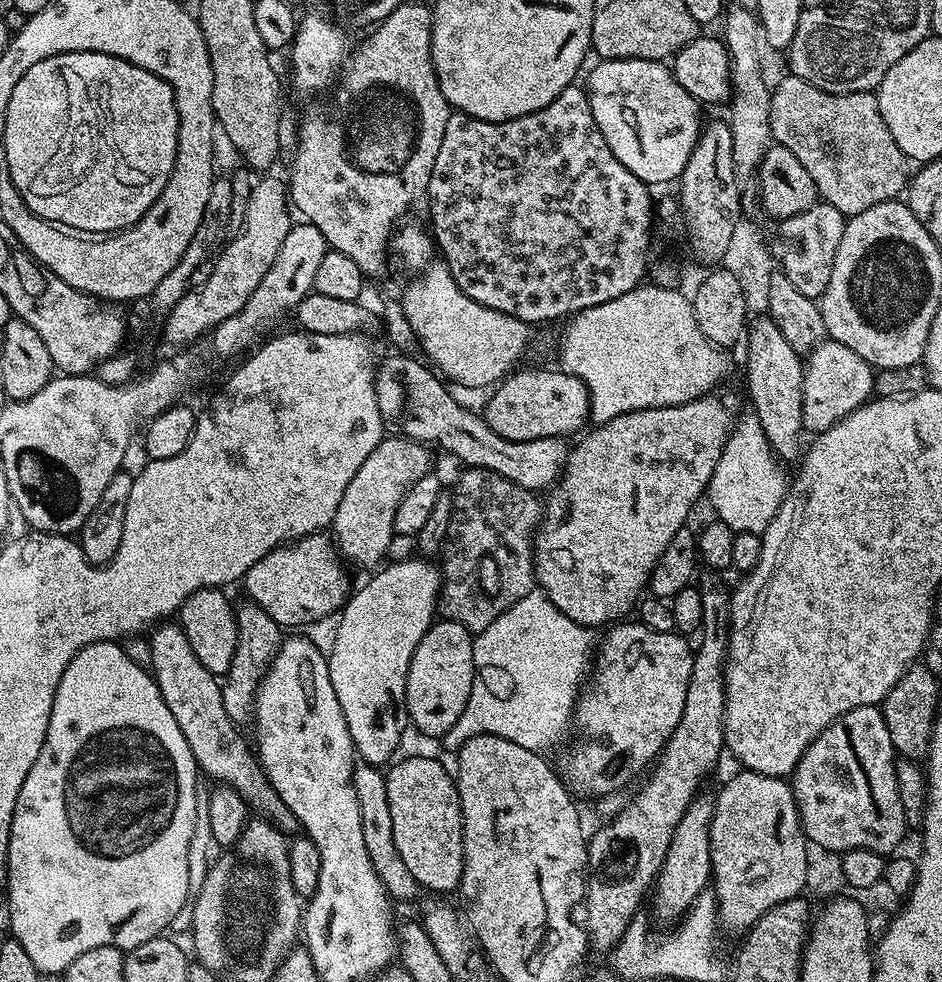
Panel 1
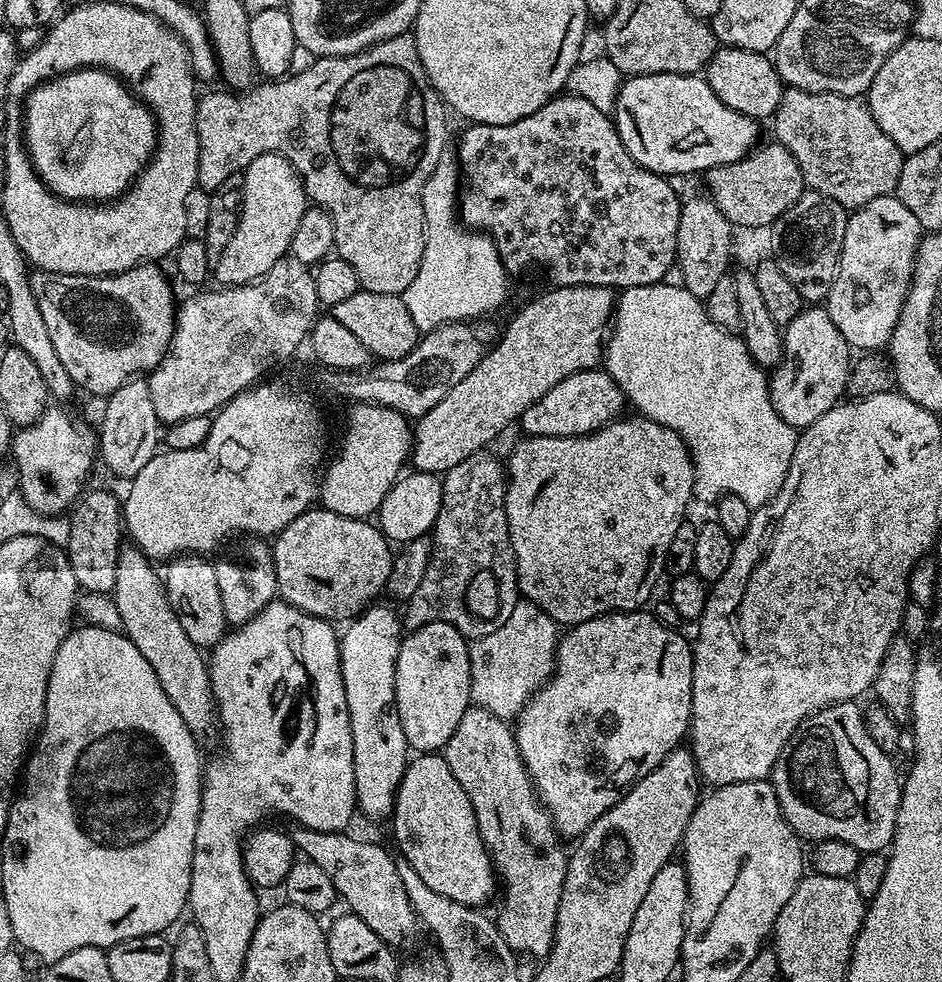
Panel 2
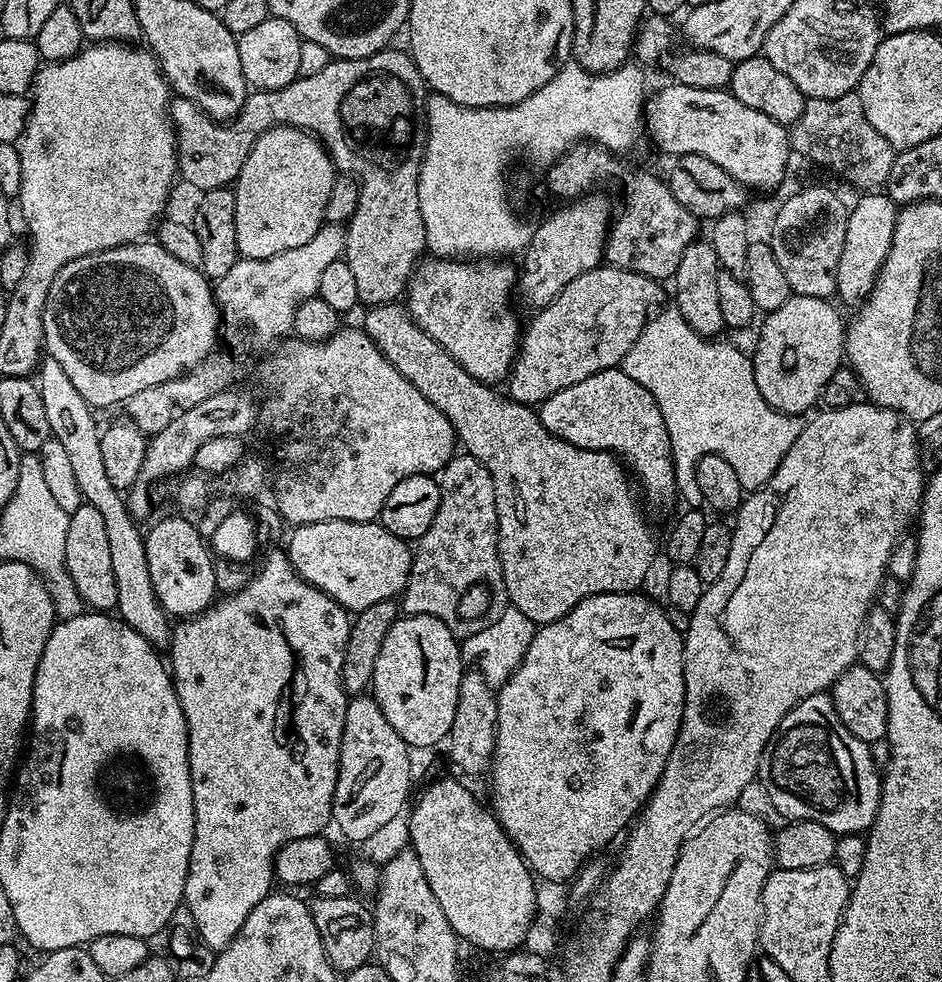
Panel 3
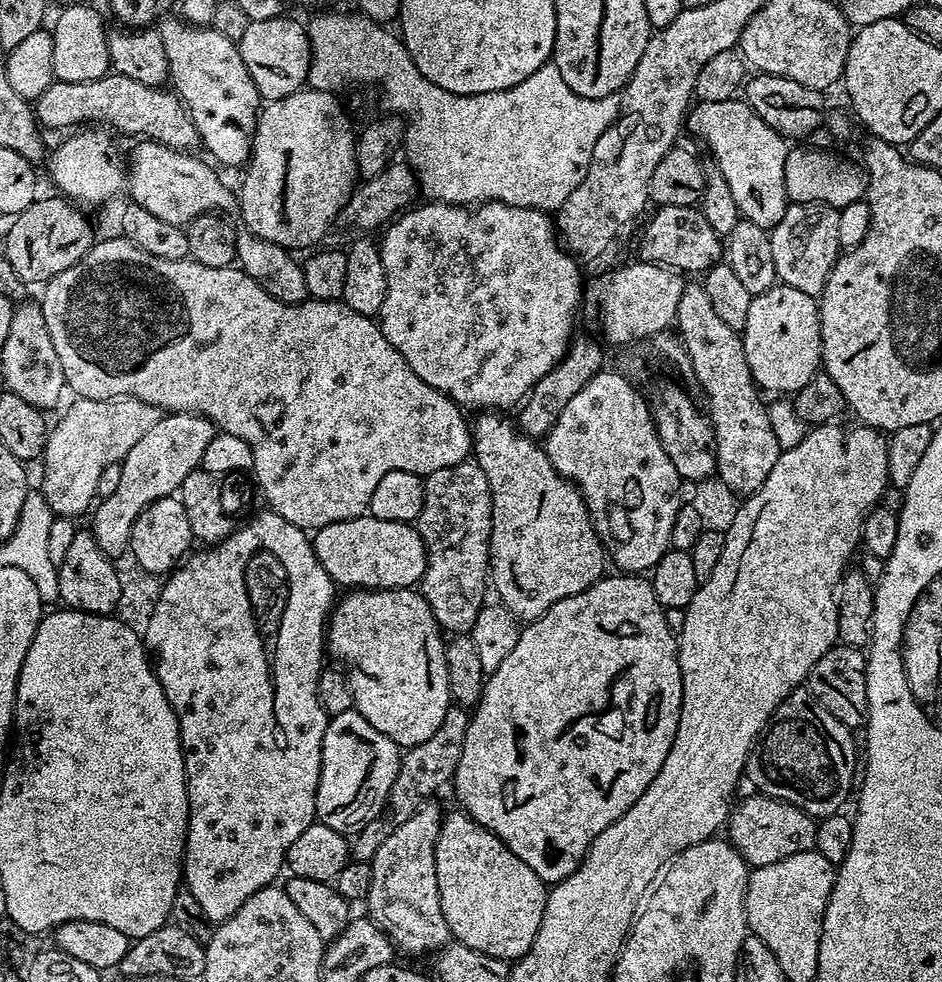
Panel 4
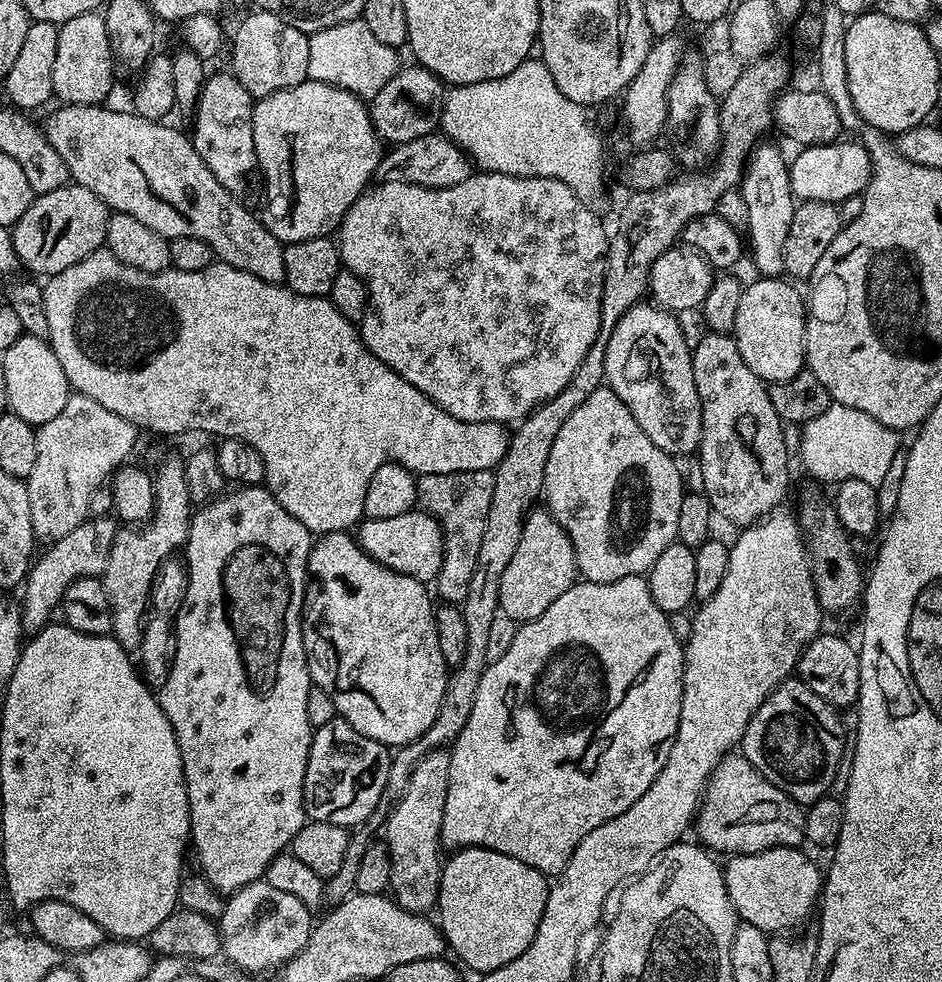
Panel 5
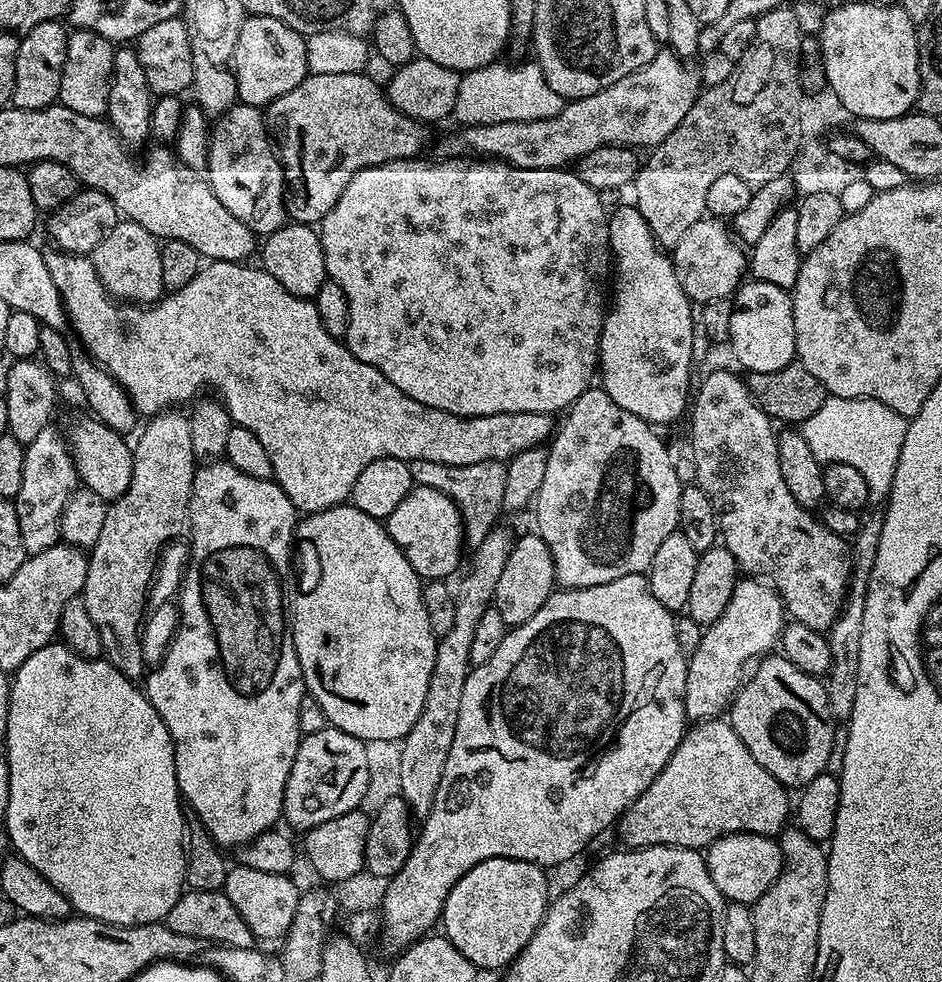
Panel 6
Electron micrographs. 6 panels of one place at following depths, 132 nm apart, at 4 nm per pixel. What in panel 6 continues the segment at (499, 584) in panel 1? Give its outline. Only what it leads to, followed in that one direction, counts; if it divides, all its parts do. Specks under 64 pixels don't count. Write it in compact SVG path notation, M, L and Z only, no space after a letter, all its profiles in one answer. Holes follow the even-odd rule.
M409 460L408 469L413 485L430 486L446 494L458 506L464 523L464 543L475 550L497 527L496 519L504 512L502 493L506 491L506 467L501 461L474 462L474 466L450 466L429 460Z

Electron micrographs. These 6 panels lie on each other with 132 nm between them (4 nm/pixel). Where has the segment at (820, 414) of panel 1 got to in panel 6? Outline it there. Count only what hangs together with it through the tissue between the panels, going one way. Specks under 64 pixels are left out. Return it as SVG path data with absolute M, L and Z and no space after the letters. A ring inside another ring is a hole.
M755 278L741 283L732 300L728 338L737 362L748 372L773 372L793 363L796 360L796 339L789 289Z

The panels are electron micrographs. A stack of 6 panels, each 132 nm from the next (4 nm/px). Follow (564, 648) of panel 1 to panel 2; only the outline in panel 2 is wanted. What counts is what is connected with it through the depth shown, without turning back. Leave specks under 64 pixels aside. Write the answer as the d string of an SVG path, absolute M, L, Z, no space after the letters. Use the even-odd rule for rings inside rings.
M519 599L510 610L510 618L494 630L494 634L475 637L471 641L470 678L471 703L477 708L490 710L500 720L515 721L530 697L552 677L556 666L558 625L529 600Z

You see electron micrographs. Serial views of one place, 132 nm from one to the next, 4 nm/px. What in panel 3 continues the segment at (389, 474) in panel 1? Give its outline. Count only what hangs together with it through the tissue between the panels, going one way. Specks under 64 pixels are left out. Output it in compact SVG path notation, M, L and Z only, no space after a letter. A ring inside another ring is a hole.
M601 266L586 274L578 274L578 278L574 278L574 282L570 282L570 286L566 286L558 298L554 298L554 302L535 313L536 317L529 326L527 323L516 362L506 381L507 395L519 404L539 406L558 390L566 390L566 386L586 382L586 378L607 368L620 368L624 356L630 354L648 321L665 303L664 292L660 288L663 288L661 281L611 266Z

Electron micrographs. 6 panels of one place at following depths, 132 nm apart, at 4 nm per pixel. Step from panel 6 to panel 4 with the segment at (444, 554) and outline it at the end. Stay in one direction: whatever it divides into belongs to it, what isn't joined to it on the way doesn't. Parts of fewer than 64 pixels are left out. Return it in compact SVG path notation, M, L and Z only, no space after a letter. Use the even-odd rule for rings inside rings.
M371 514L319 529L314 536L314 547L332 583L344 590L412 588L419 585L428 565L428 555L415 526L386 522Z

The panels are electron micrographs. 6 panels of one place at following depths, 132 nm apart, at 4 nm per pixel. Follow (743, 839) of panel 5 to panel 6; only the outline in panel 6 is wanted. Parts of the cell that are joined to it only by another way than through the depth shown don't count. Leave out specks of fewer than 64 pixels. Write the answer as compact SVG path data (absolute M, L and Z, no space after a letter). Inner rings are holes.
M713 718L710 720L701 720L693 723L687 729L682 738L682 742L678 742L678 746L674 750L674 754L670 758L670 762L666 762L666 766L662 766L662 770L658 774L658 778L654 778L654 782L650 782L650 786L646 786L646 790L625 810L618 821L618 829L620 828L620 840L625 849L634 848L653 848L654 846L662 846L669 844L675 848L694 848L697 850L707 849L709 844L714 843L718 838L729 836L735 832L749 832L750 834L758 834L759 836L775 837L784 831L790 820L790 792L783 784L779 784L773 776L762 766L758 766L758 758L754 758L754 754L750 754L750 750L746 750L746 746L742 742L742 738L738 738L738 734L732 729L731 723L724 718Z

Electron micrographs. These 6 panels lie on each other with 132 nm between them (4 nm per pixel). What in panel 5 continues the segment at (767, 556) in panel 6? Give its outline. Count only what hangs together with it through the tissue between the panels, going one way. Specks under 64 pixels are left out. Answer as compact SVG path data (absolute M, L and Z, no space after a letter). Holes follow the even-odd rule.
M708 330L705 333L705 336L697 344L695 341L694 347L692 348L694 382L698 386L698 398L702 406L702 434L700 435L700 447L698 449L698 457L700 456L700 480L704 483L702 492L703 495L707 496L712 511L717 517L725 516L732 524L747 526L756 523L765 514L777 511L783 505L780 503L783 502L784 495L788 492L788 460L790 460L790 454L786 450L786 442L784 441L785 425L770 402L768 384L765 381L759 380L754 374L754 370L750 370L750 366L746 366L746 362L742 362L742 354L738 354L738 346L736 345L735 339L731 335L722 332Z

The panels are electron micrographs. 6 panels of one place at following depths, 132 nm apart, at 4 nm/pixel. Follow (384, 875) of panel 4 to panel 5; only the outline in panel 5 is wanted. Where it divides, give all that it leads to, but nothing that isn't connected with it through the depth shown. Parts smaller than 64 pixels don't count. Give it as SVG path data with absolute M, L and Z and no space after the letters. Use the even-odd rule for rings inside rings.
M444 750L428 752L414 766L406 794L402 794L382 829L382 840L388 845L390 854L390 895L407 912L431 913L431 908L433 911L440 899L440 831L449 786L449 753Z

